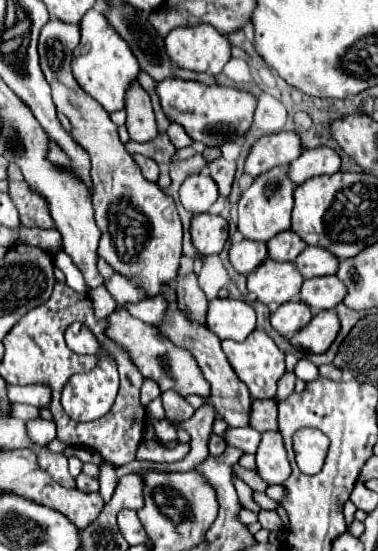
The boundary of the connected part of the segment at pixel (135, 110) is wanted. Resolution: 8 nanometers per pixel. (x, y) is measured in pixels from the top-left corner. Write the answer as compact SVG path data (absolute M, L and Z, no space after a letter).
M132 81L126 91L126 127L132 141L150 141L158 135L150 95L142 91L138 81Z

